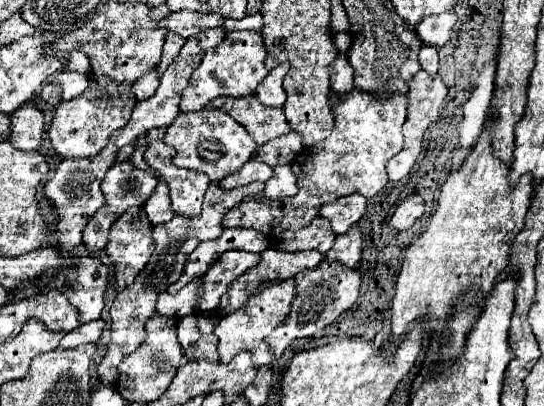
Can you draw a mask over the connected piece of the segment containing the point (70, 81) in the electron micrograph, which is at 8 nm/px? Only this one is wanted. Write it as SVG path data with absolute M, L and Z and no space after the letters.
M64 71L64 73L56 75L54 83L62 85L64 91L68 91L68 99L72 99L72 97L78 97L88 87L88 77L80 75L80 73L68 73L68 71Z

